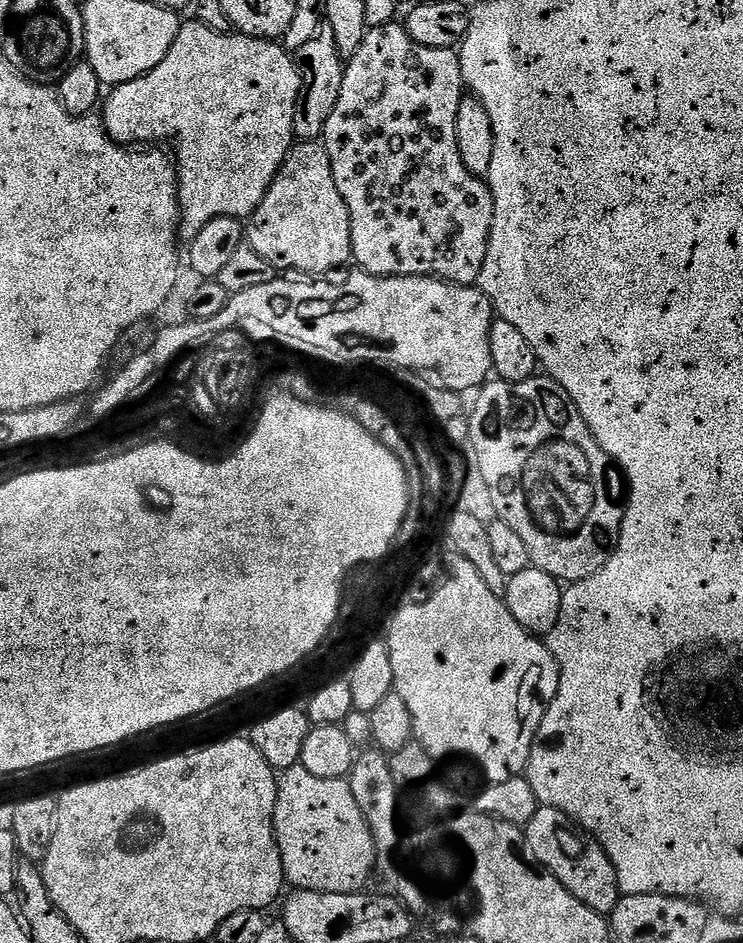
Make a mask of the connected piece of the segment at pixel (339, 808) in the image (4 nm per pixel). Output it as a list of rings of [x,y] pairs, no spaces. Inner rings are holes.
[[[300,763],[293,768],[283,769],[276,782],[276,805],[272,825],[282,858],[284,878],[293,889],[305,888],[326,894],[358,892],[371,878],[372,868],[377,867],[372,831],[370,826],[366,826],[366,818],[362,818],[362,810],[358,810],[358,802],[354,802],[354,794],[350,794],[347,779],[317,778]]]

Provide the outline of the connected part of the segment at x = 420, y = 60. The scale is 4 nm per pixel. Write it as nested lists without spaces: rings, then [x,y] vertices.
[[[400,22],[369,28],[362,38],[362,46],[358,46],[353,56],[347,57],[342,90],[338,90],[338,102],[334,102],[334,110],[330,110],[330,118],[324,127],[322,143],[330,154],[330,166],[334,170],[334,182],[338,186],[338,194],[342,194],[346,202],[346,210],[350,214],[352,260],[359,271],[368,272],[371,276],[435,276],[441,280],[448,280],[451,284],[475,285],[479,281],[482,266],[486,262],[494,206],[492,192],[487,183],[470,170],[466,170],[458,154],[458,138],[456,137],[458,106],[464,101],[465,95],[466,89],[457,49],[422,46],[414,42],[414,38],[410,38],[407,27]]]

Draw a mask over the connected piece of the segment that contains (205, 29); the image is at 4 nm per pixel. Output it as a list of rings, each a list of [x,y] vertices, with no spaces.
[[[189,18],[189,20],[185,19],[183,23],[181,23],[180,29],[178,30],[178,38],[174,38],[174,46],[170,46],[170,54],[166,54],[166,58],[162,58],[162,62],[158,62],[158,66],[154,66],[154,70],[150,70],[146,74],[142,74],[138,78],[134,78],[125,84],[115,85],[115,87],[113,87],[109,92],[112,93],[110,93],[109,96],[107,93],[106,99],[102,104],[102,119],[106,126],[106,130],[108,131],[108,136],[116,144],[122,144],[125,146],[148,146],[153,142],[160,142],[156,140],[176,140],[174,163],[176,165],[176,180],[180,184],[180,231],[178,236],[179,239],[184,242],[192,241],[193,238],[200,233],[202,226],[206,226],[206,222],[214,222],[214,218],[229,216],[235,220],[240,220],[241,218],[251,217],[252,213],[255,212],[258,205],[262,202],[264,195],[266,195],[270,190],[270,186],[274,182],[274,178],[280,173],[280,168],[284,165],[284,159],[287,158],[288,152],[294,143],[294,110],[296,109],[296,103],[298,102],[298,94],[300,93],[300,79],[298,78],[298,70],[296,69],[296,62],[293,53],[287,52],[283,43],[274,40],[259,40],[253,36],[241,36],[239,34],[229,34],[227,32],[212,32],[210,30],[210,26],[206,26],[201,22],[201,20],[195,18]]]

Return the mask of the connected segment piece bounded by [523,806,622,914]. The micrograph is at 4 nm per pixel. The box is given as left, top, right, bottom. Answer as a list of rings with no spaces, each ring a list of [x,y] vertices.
[[[543,806],[534,814],[534,818],[530,818],[523,834],[527,851],[532,851],[531,859],[543,871],[558,878],[558,882],[562,882],[562,886],[566,886],[566,890],[570,890],[578,902],[590,906],[590,910],[601,914],[612,913],[622,893],[614,866],[596,837],[577,831],[571,818],[562,814],[562,810]]]

